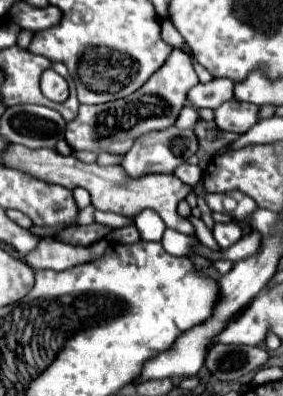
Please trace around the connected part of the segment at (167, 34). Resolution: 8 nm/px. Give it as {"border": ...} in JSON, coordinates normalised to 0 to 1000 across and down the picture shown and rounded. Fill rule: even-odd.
{"border":[[[594,43],[572,51],[569,66],[572,98],[611,121],[640,124],[654,104],[604,53],[597,53]]]}

